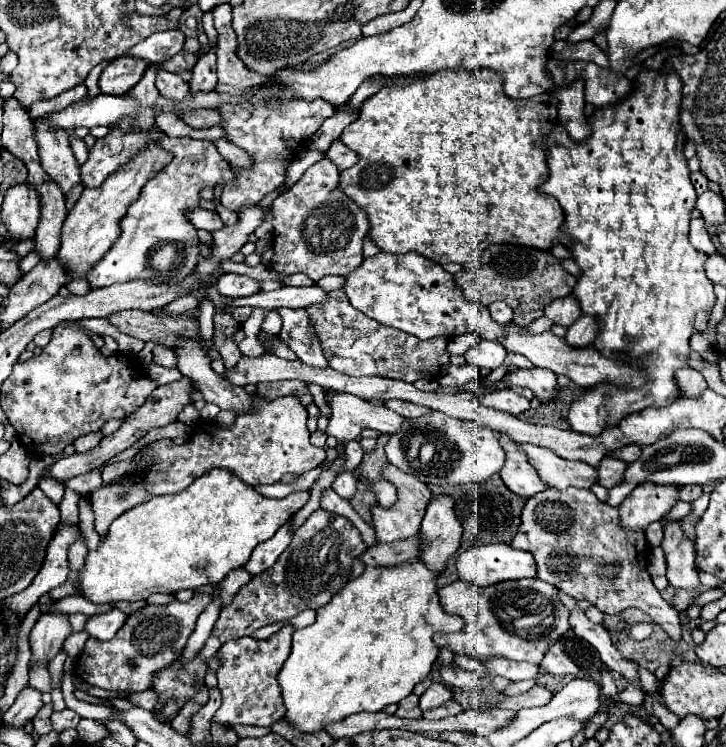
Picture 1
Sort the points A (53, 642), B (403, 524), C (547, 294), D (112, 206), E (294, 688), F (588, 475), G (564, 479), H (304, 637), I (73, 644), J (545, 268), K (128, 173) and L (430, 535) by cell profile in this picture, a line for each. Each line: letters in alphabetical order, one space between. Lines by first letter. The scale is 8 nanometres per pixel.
A
B
C J
D K
E H
F G
I
L

